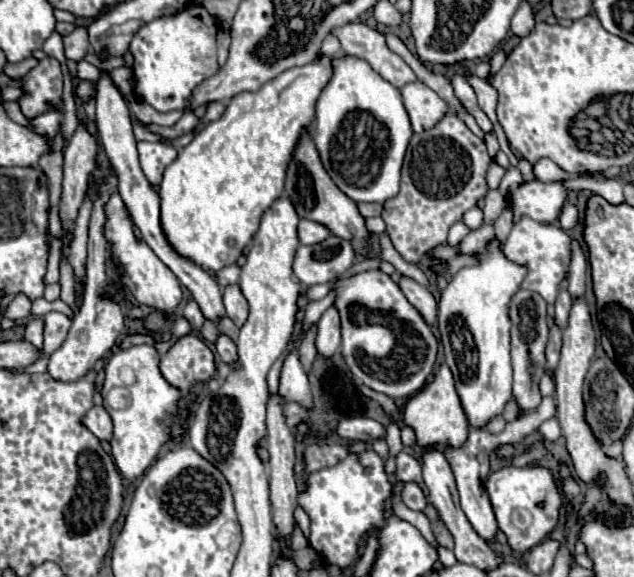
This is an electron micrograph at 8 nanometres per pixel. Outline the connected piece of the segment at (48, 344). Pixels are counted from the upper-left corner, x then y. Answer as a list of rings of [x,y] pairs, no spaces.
[[[49,312],[43,316],[44,330],[43,330],[43,354],[27,368],[27,373],[44,373],[47,369],[43,366],[47,366],[49,358],[65,340],[67,336],[67,330],[69,330],[69,324],[71,324],[71,318],[61,314],[61,312]]]

